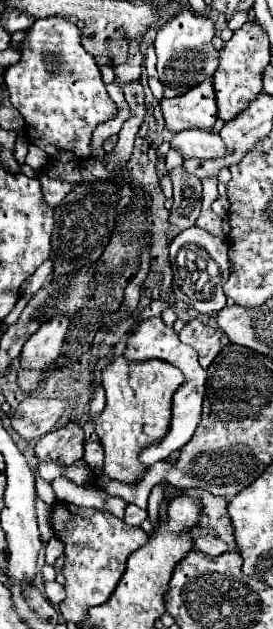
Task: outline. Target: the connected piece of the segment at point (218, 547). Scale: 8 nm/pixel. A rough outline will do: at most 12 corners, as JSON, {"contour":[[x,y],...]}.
{"contour":[[217,536],[195,538],[195,550],[221,556],[227,544]]}

